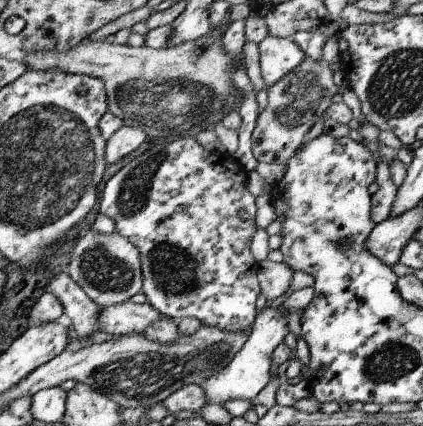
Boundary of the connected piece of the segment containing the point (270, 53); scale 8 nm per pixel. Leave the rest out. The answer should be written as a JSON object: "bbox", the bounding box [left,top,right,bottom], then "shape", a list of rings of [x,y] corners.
{"bbox":[255,36,305,111],"shape":[[[265,36],[258,44],[258,66],[263,88],[255,93],[259,111],[265,108],[267,88],[281,80],[289,70],[295,70],[304,61],[305,54],[287,38]]]}

